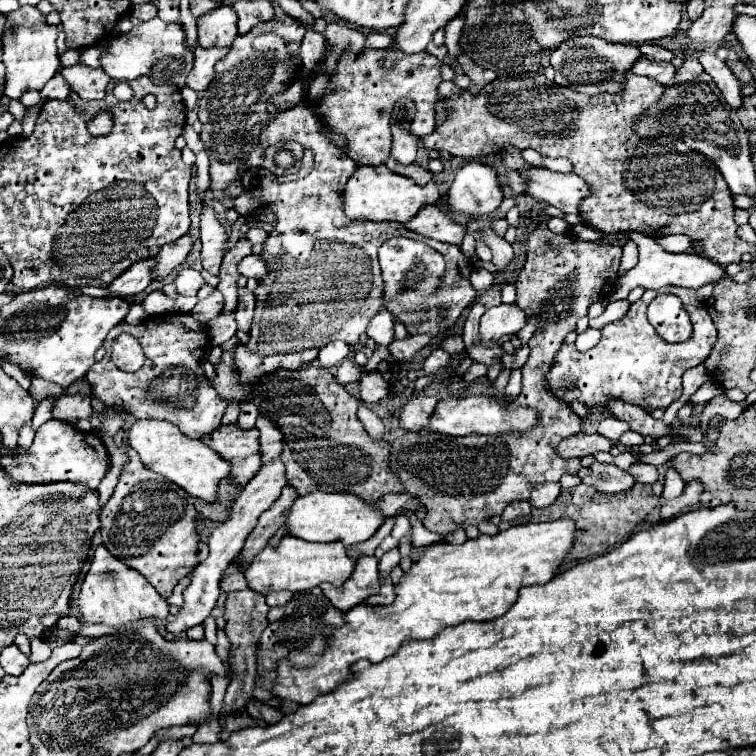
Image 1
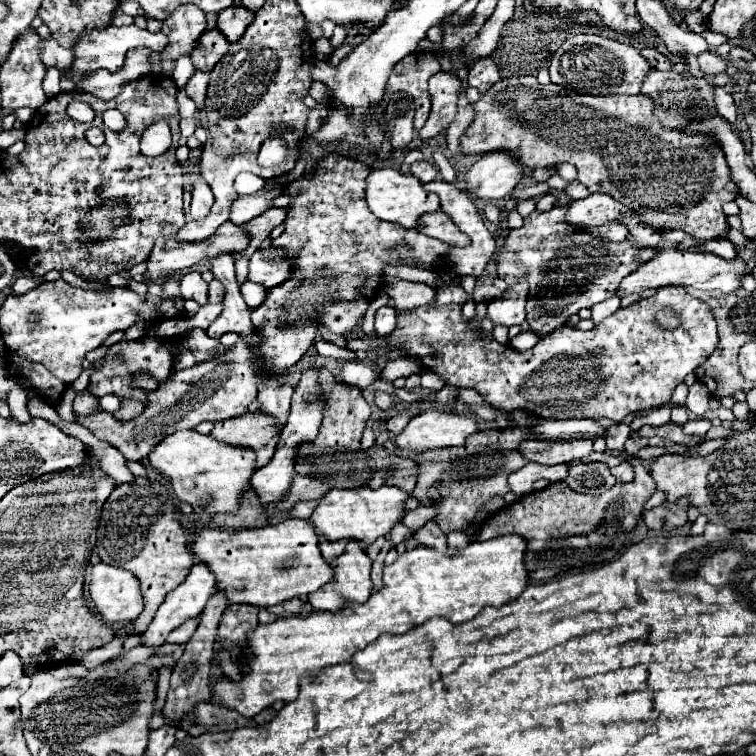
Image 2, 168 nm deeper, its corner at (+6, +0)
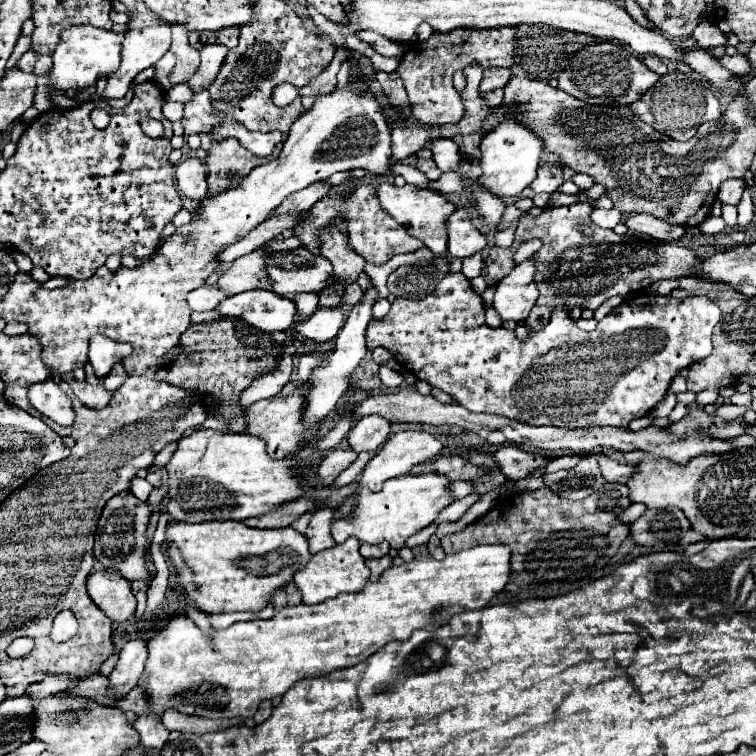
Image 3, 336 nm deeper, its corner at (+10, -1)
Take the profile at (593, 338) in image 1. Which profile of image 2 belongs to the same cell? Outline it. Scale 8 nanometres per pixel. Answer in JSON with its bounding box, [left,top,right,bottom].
[592,249,746,325]

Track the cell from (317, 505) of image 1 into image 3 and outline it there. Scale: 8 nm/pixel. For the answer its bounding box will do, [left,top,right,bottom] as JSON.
[332,472,454,550]

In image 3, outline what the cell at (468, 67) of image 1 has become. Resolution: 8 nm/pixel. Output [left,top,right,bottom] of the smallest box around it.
[480,68,512,92]

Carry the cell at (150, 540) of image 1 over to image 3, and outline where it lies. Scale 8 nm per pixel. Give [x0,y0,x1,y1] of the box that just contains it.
[94,492,152,580]

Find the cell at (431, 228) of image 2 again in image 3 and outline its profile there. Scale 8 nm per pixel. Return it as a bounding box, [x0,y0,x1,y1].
[448,208,488,258]

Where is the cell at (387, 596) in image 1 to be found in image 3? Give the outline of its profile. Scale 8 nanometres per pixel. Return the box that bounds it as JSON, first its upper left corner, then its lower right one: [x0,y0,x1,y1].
[368,556,392,580]

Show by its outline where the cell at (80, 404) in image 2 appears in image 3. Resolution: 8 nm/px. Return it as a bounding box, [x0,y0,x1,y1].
[72,382,112,410]

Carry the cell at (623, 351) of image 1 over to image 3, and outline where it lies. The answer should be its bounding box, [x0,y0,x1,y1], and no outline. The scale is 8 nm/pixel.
[366,274,720,428]

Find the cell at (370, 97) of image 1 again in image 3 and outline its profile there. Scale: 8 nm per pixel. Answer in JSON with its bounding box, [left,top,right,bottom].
[396,27,516,126]

